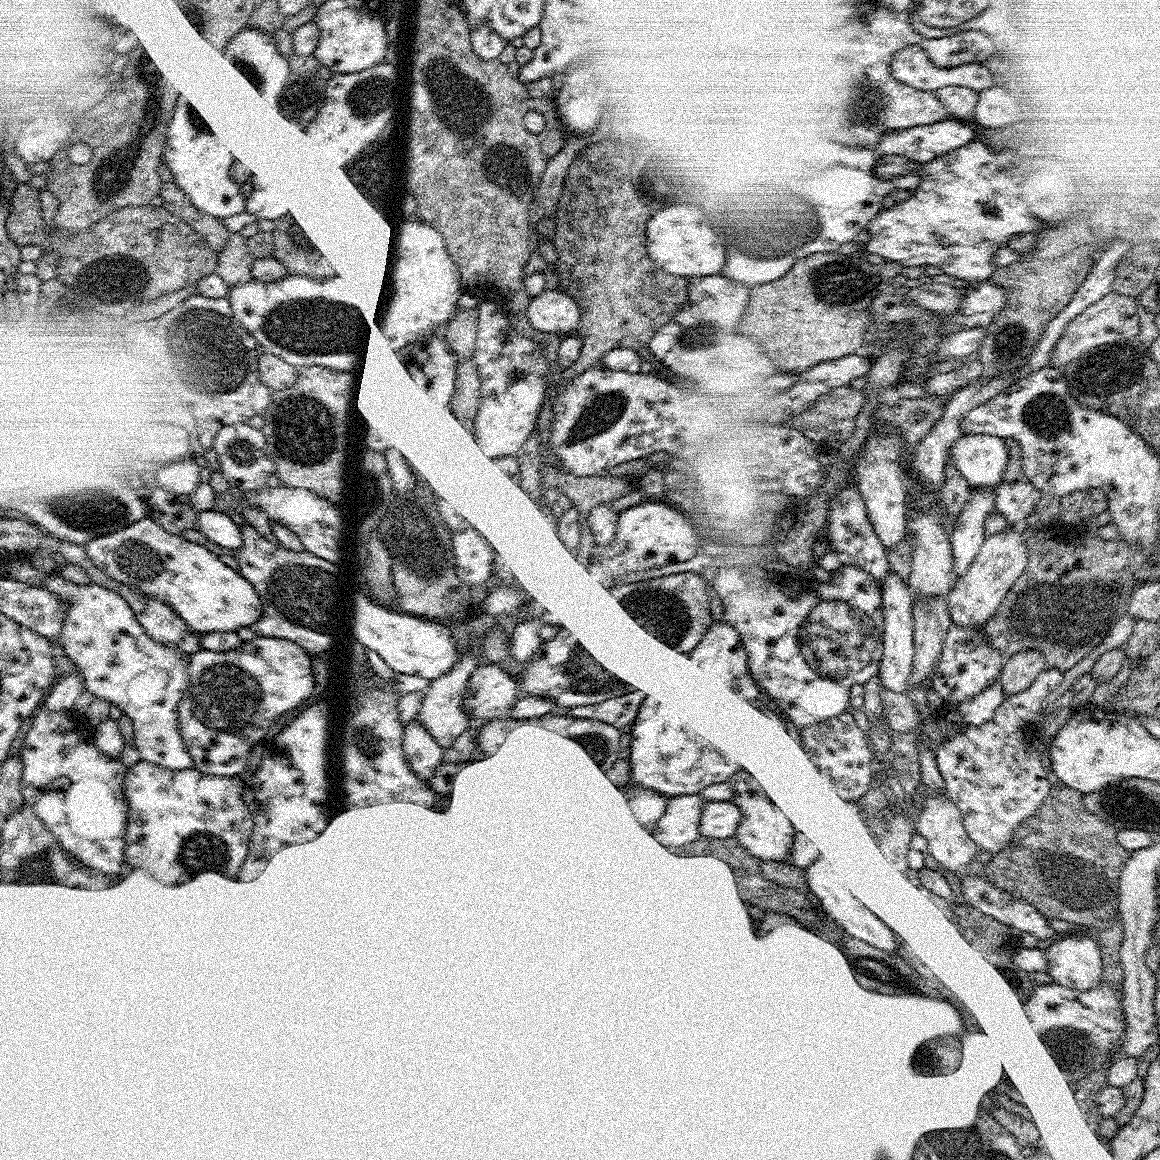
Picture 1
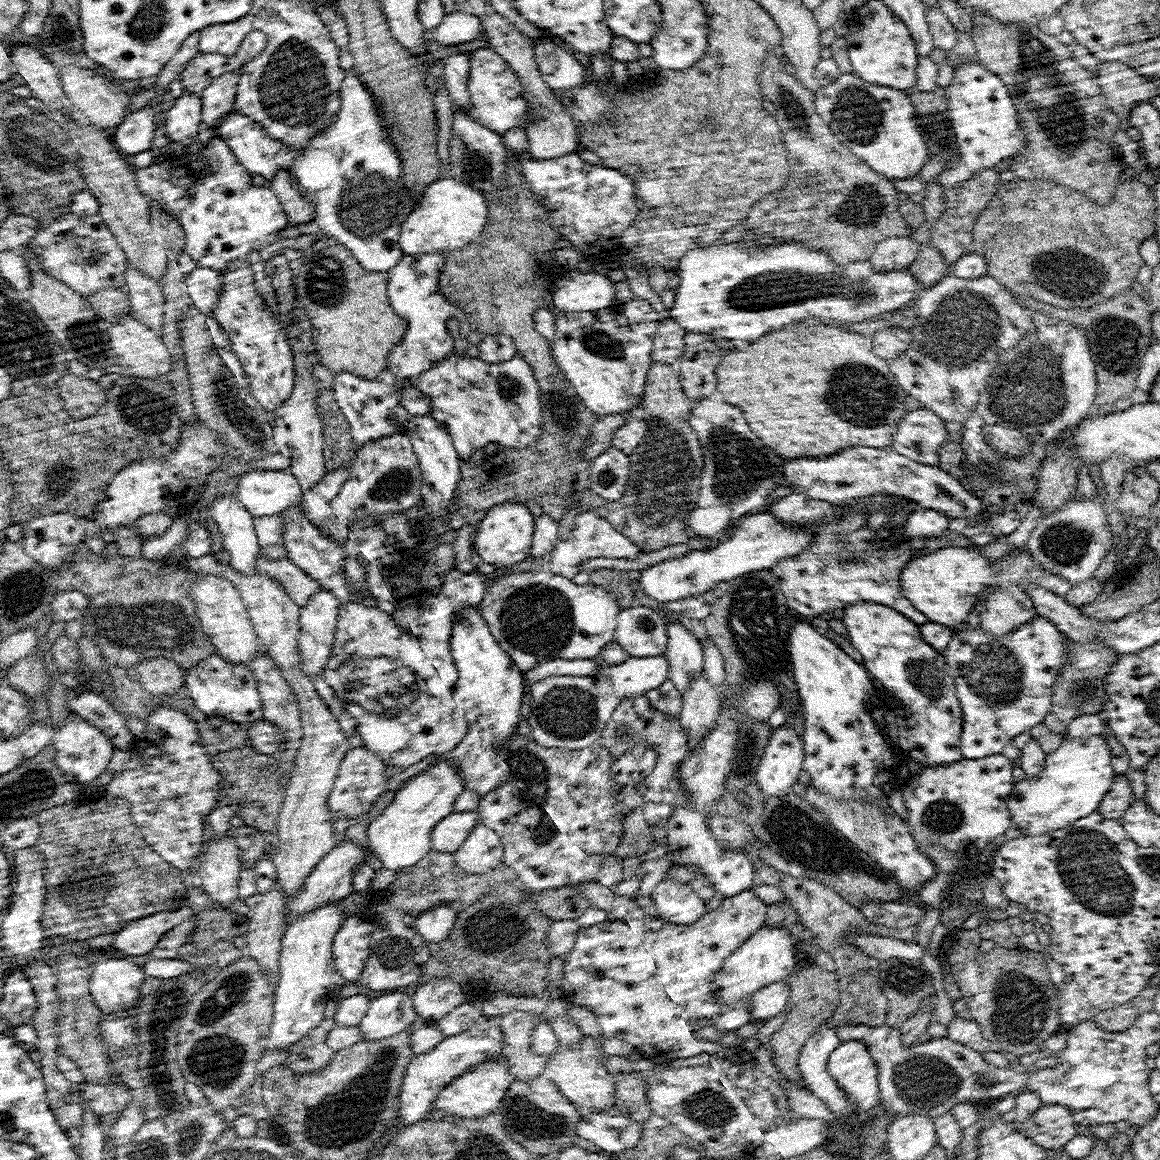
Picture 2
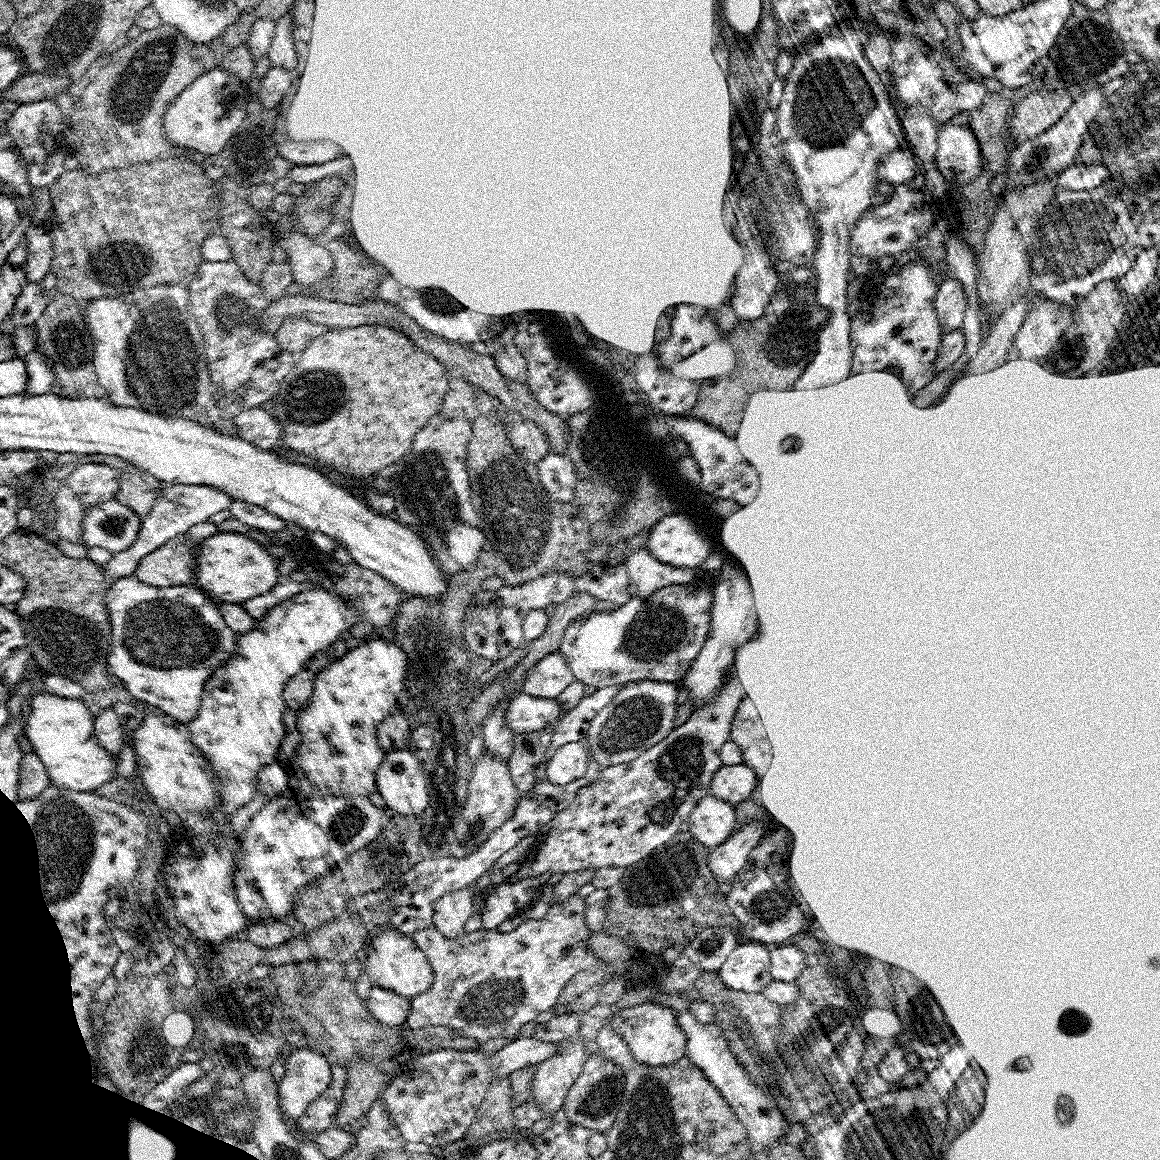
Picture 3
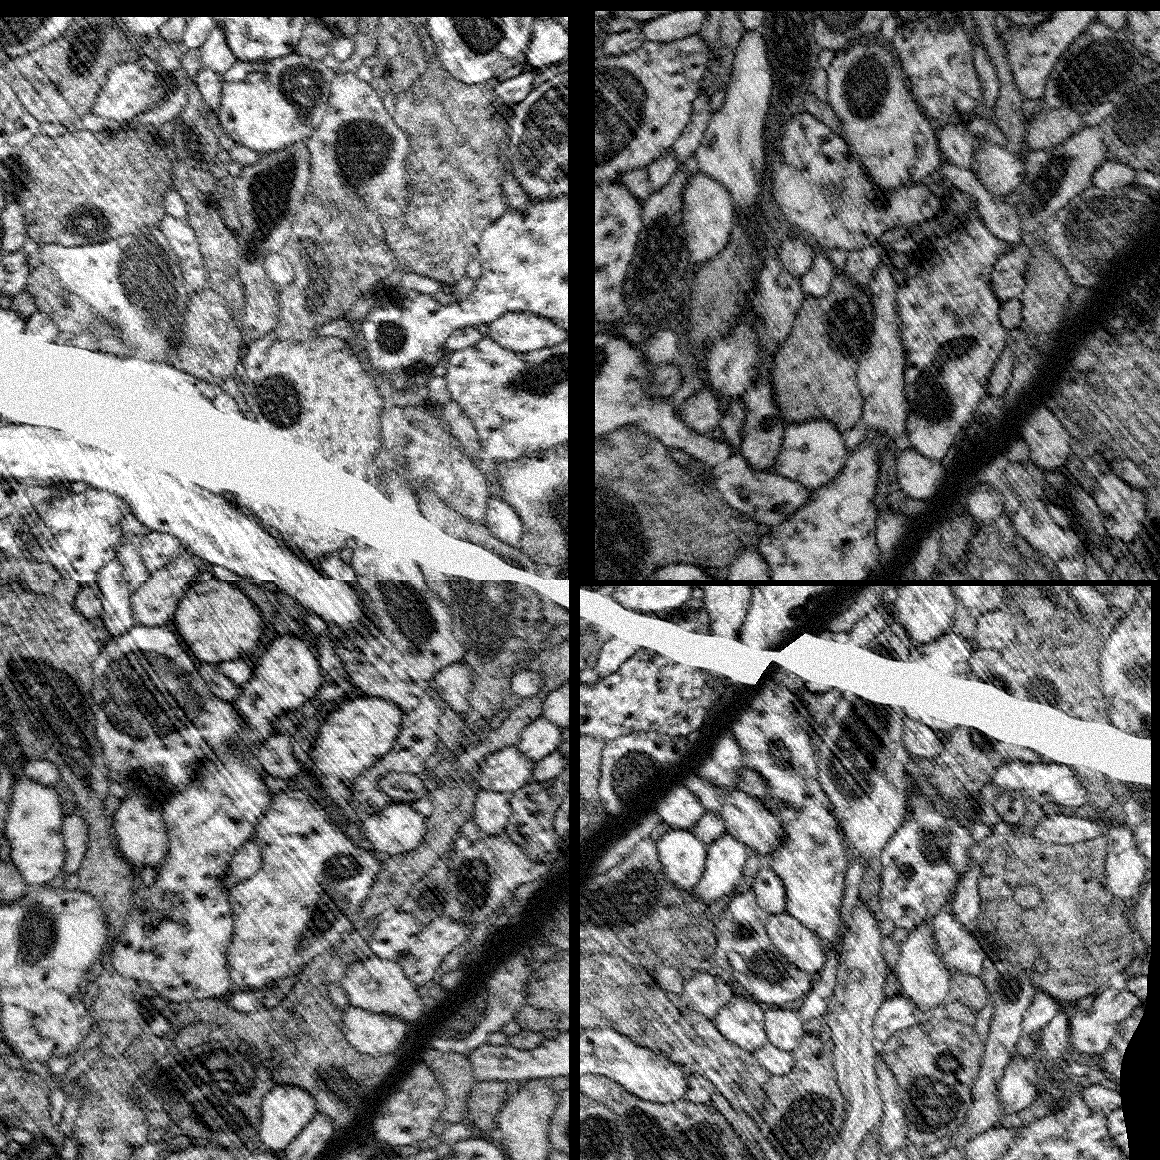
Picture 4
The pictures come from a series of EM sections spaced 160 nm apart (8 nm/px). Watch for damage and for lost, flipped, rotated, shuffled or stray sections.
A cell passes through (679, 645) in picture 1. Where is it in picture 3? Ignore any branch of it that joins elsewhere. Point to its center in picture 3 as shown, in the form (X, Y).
(661, 637)

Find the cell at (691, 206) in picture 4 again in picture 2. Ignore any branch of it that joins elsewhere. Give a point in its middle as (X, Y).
(449, 215)

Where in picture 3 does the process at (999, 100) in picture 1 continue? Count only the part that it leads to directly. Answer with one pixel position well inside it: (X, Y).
(957, 155)

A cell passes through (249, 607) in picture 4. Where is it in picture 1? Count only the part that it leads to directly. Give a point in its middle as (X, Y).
(205, 593)

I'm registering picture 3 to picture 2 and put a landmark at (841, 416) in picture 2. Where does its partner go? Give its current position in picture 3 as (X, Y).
(334, 414)

